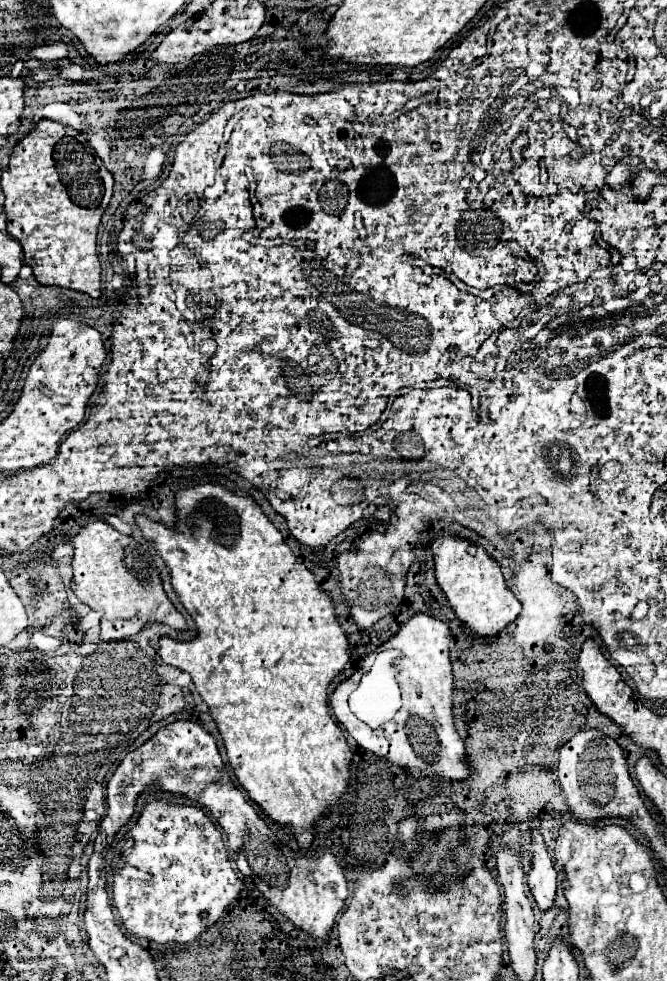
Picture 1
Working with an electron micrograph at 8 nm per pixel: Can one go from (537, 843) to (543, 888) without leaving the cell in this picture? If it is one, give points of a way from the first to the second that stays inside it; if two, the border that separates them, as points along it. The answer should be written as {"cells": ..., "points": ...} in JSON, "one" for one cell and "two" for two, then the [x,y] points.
{"cells":"one","points":[[541,866]]}

